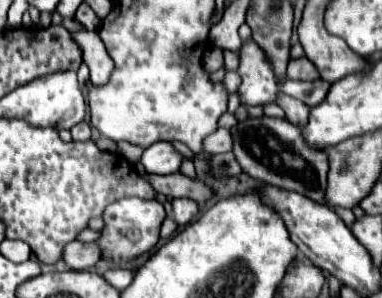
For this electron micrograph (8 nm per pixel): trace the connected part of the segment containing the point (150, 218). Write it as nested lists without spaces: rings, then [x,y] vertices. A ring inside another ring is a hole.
[[[123,197],[103,211],[103,223],[101,237],[95,241],[101,249],[101,259],[109,263],[127,263],[133,261],[145,253],[149,253],[157,241],[159,241],[159,227],[165,219],[165,209],[159,201],[151,199],[139,199],[139,197]]]

